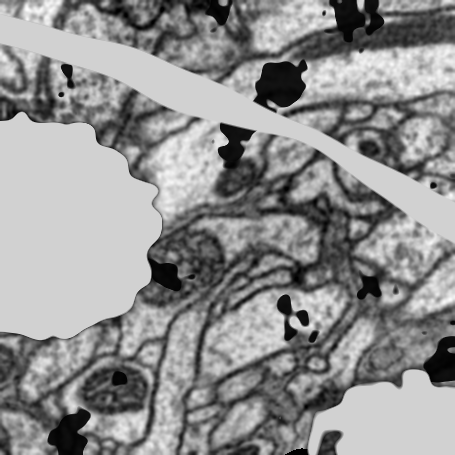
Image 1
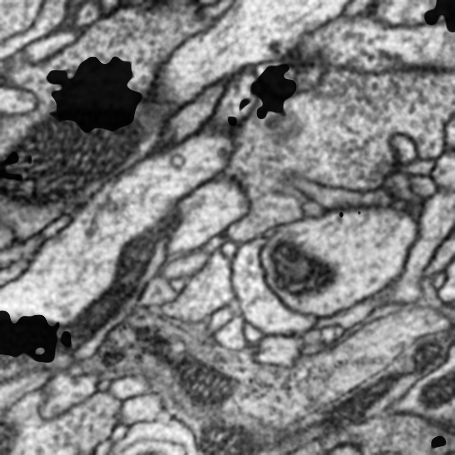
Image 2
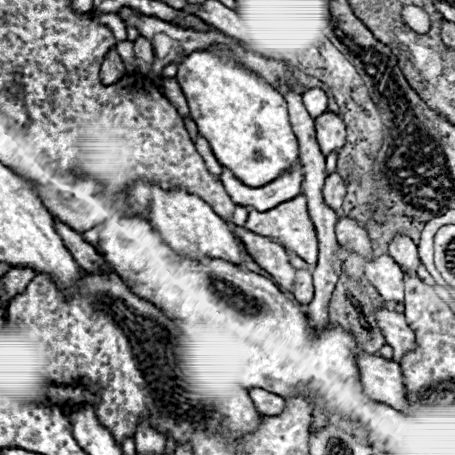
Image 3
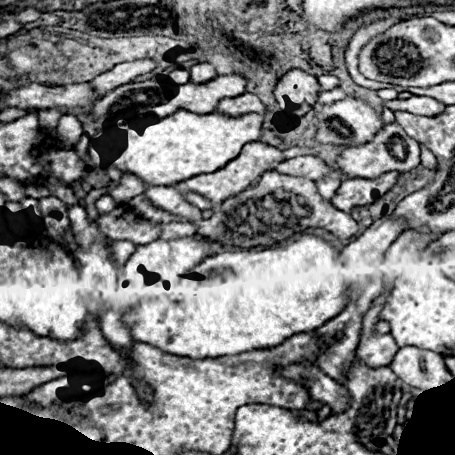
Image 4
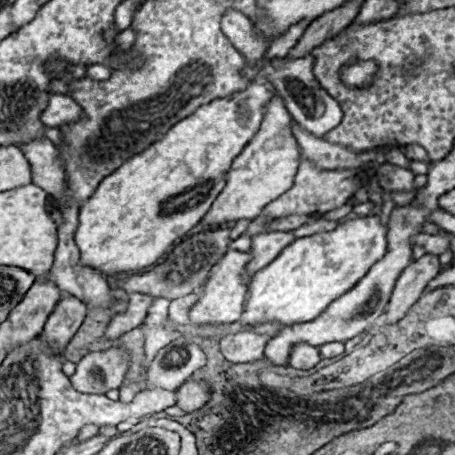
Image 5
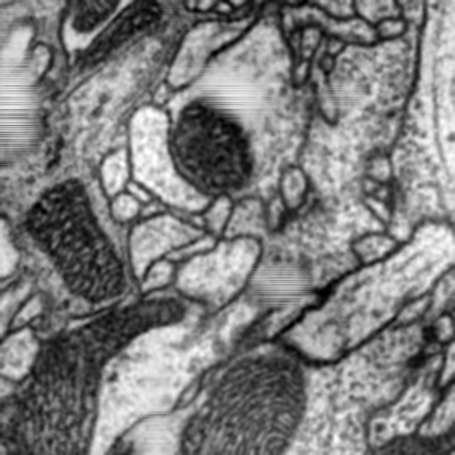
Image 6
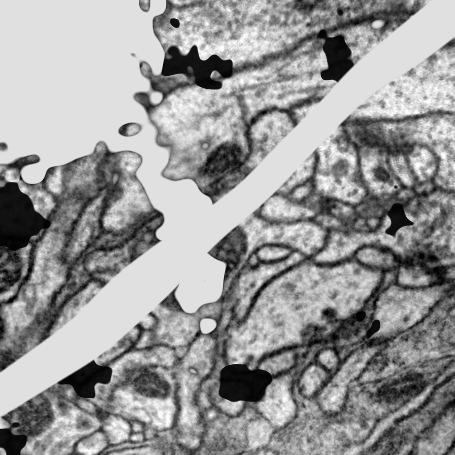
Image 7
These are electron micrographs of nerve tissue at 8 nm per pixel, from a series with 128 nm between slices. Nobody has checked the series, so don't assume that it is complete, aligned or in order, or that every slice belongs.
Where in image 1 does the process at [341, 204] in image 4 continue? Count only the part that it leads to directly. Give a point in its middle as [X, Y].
[49, 366]

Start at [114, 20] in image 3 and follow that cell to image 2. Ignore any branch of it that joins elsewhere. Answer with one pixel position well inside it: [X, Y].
[454, 142]

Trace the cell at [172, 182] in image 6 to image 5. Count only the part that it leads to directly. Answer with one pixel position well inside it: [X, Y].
[265, 247]

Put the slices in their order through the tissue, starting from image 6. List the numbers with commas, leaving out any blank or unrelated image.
6, 2, 3, 5, 4, 7, 1

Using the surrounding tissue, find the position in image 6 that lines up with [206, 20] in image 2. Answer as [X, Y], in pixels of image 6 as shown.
[424, 295]

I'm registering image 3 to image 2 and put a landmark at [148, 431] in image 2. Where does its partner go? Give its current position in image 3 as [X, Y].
[436, 263]

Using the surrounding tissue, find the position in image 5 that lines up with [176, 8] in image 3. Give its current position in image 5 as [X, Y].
[447, 223]

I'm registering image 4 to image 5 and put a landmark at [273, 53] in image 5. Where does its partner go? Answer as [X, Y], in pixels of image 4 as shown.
[124, 366]

